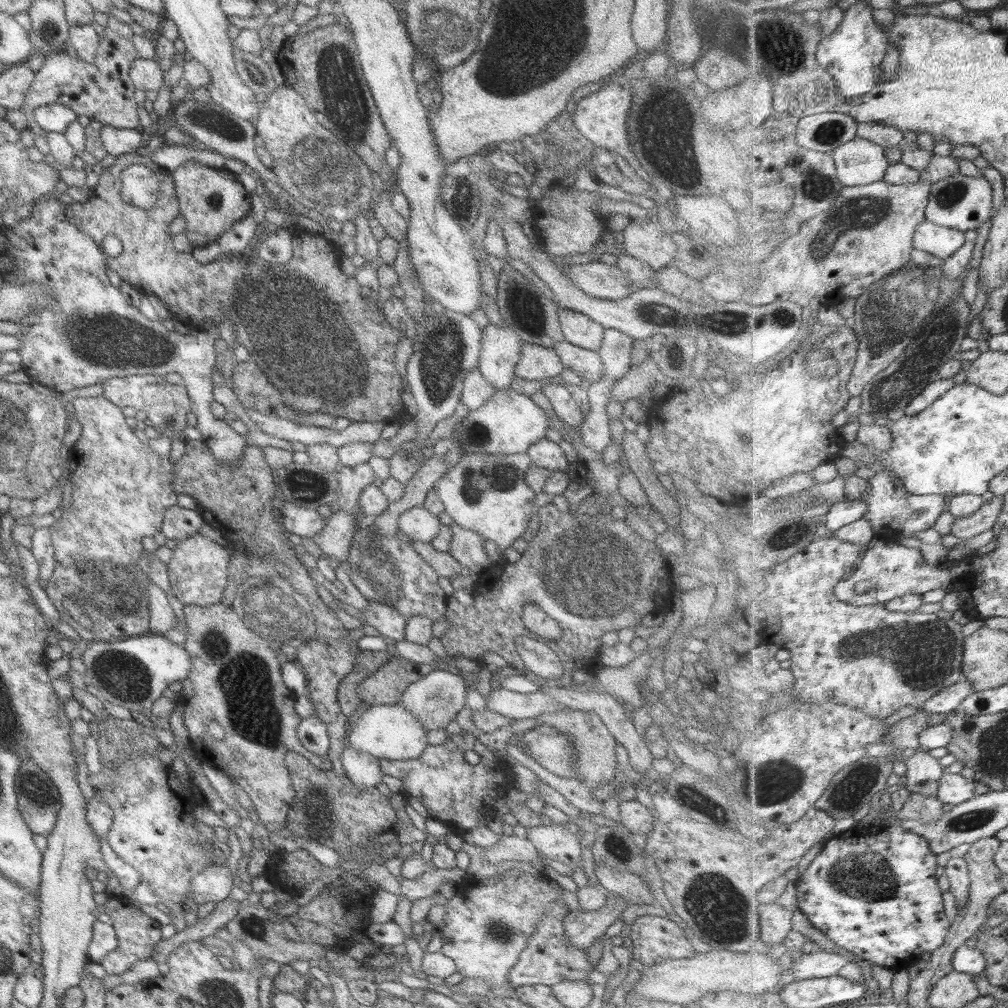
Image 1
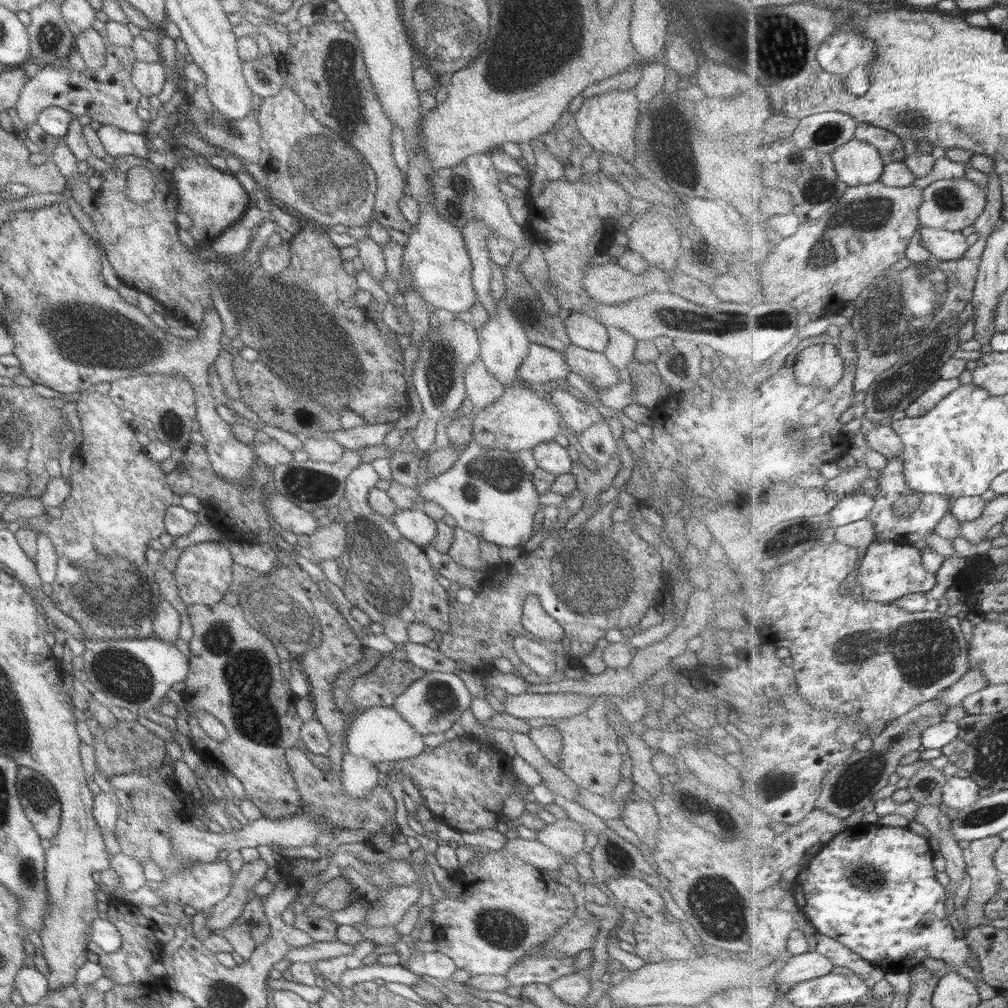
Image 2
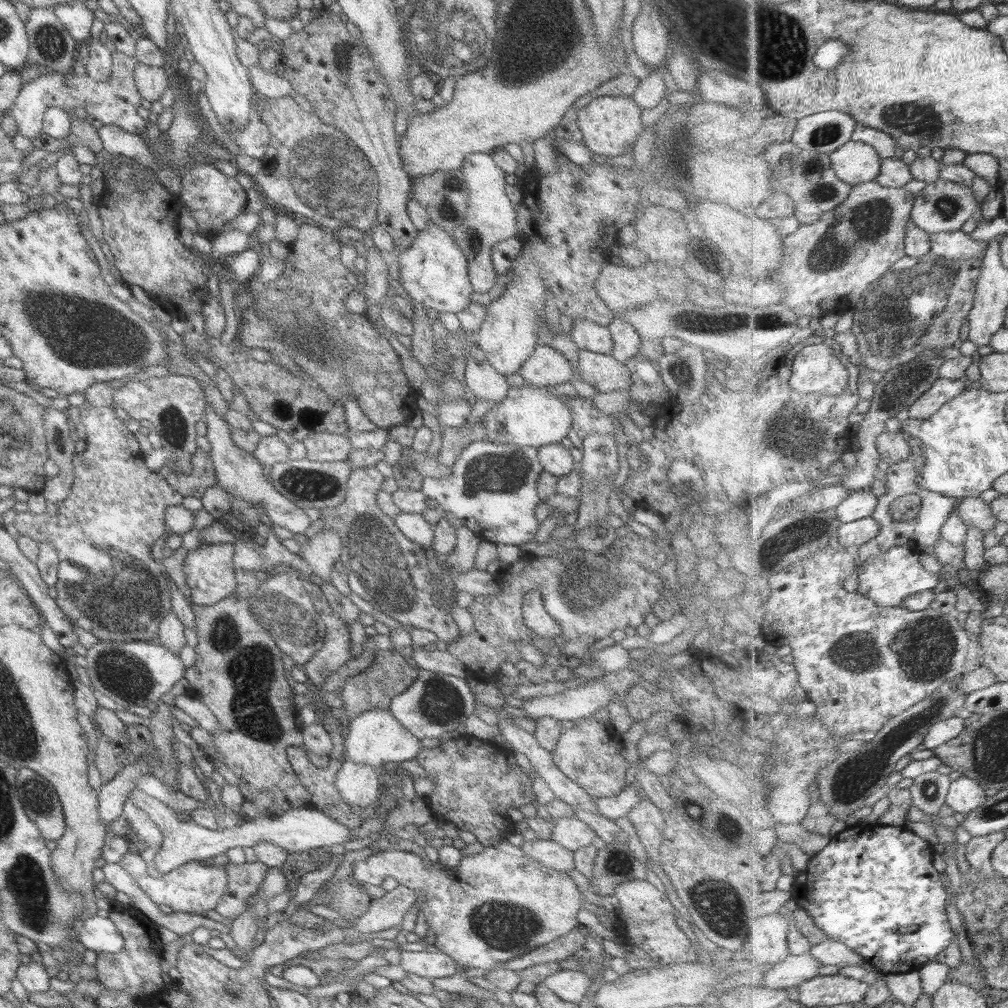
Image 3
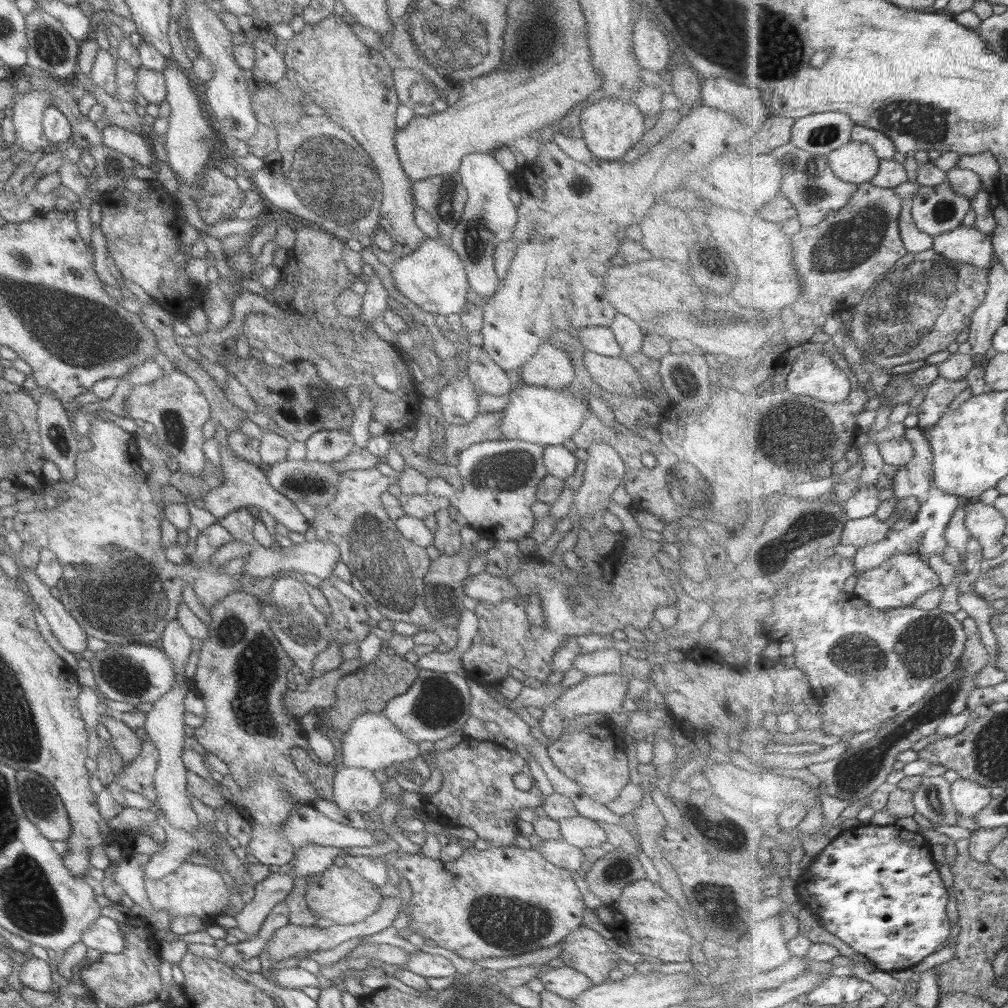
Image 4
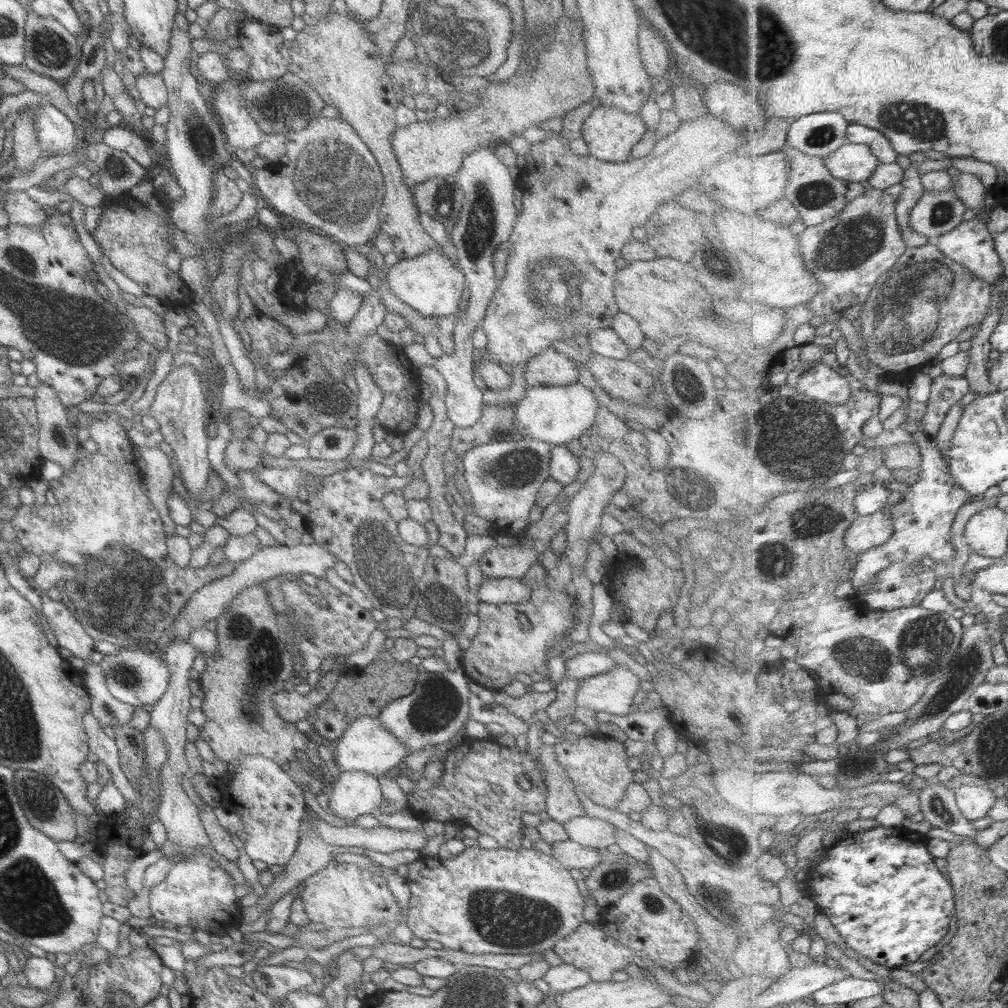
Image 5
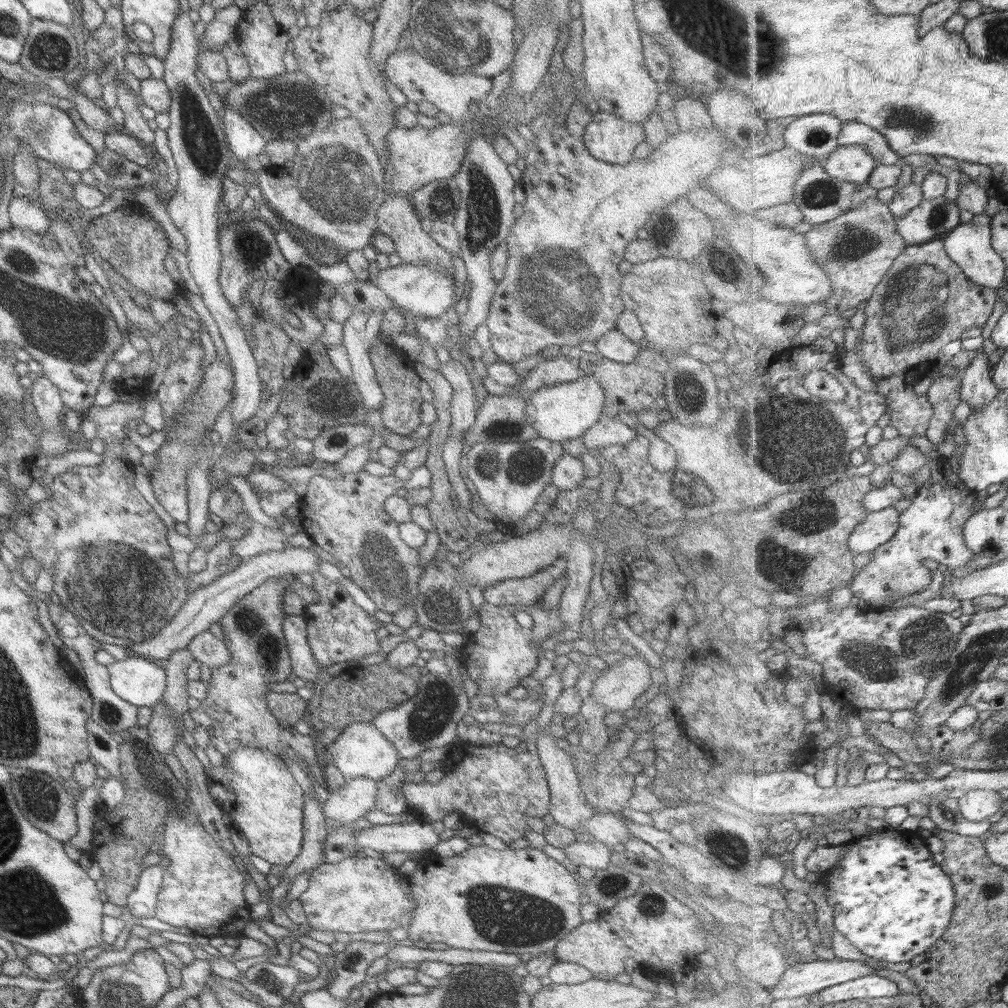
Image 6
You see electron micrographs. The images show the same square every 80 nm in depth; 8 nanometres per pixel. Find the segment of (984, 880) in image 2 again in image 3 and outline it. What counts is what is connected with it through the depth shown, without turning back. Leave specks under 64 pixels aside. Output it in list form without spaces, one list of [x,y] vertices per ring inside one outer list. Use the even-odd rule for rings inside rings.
[[[1005,830],[975,836],[966,844],[965,857],[970,867],[975,867],[982,875],[992,877],[996,872],[993,868],[992,858],[999,844],[1006,840]]]

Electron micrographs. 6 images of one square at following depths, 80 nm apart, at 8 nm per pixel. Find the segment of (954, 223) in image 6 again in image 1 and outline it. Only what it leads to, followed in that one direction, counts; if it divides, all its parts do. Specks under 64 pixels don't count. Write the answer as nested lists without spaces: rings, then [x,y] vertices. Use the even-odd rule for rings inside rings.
[[[959,172],[934,183],[929,204],[926,208],[926,220],[931,220],[937,225],[955,228],[963,232],[977,230],[993,214],[993,189],[986,176],[964,176]]]

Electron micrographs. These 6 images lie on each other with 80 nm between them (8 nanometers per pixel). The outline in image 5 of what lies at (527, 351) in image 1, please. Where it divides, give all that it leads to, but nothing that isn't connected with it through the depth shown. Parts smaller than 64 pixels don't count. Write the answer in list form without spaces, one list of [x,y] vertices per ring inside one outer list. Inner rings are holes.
[[[552,347],[525,362],[524,382],[528,387],[565,386],[575,383],[577,367],[574,356],[563,355]]]

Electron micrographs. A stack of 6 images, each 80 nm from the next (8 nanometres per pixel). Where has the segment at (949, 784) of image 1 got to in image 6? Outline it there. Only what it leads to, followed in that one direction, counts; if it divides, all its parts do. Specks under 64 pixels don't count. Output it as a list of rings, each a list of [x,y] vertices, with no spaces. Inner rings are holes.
[[[975,790],[965,794],[963,799],[959,800],[961,813],[973,823],[984,823],[991,816],[995,816],[1005,800],[1001,794],[991,790]]]

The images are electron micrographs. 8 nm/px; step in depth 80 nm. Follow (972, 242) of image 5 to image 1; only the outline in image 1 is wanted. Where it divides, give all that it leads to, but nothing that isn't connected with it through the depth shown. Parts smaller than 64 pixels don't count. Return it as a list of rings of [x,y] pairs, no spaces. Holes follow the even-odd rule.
[[[924,220],[917,227],[914,248],[924,250],[943,261],[951,258],[965,246],[965,232]]]

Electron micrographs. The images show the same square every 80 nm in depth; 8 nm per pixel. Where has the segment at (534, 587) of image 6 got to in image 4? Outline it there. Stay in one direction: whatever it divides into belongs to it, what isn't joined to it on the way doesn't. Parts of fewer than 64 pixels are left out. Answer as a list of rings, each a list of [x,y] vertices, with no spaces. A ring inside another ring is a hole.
[[[483,571],[464,580],[464,596],[478,602],[495,605],[503,600],[517,597],[515,585],[506,578],[491,576]]]

